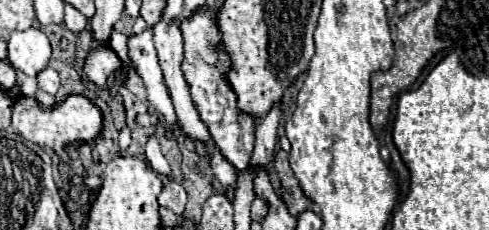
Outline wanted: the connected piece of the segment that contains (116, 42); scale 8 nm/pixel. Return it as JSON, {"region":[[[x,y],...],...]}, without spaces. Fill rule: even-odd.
{"region":[[[113,31],[113,33],[111,33],[111,39],[109,39],[109,47],[121,57],[121,61],[123,61],[131,71],[135,71],[135,67],[131,65],[129,55],[127,55],[127,35]]]}

